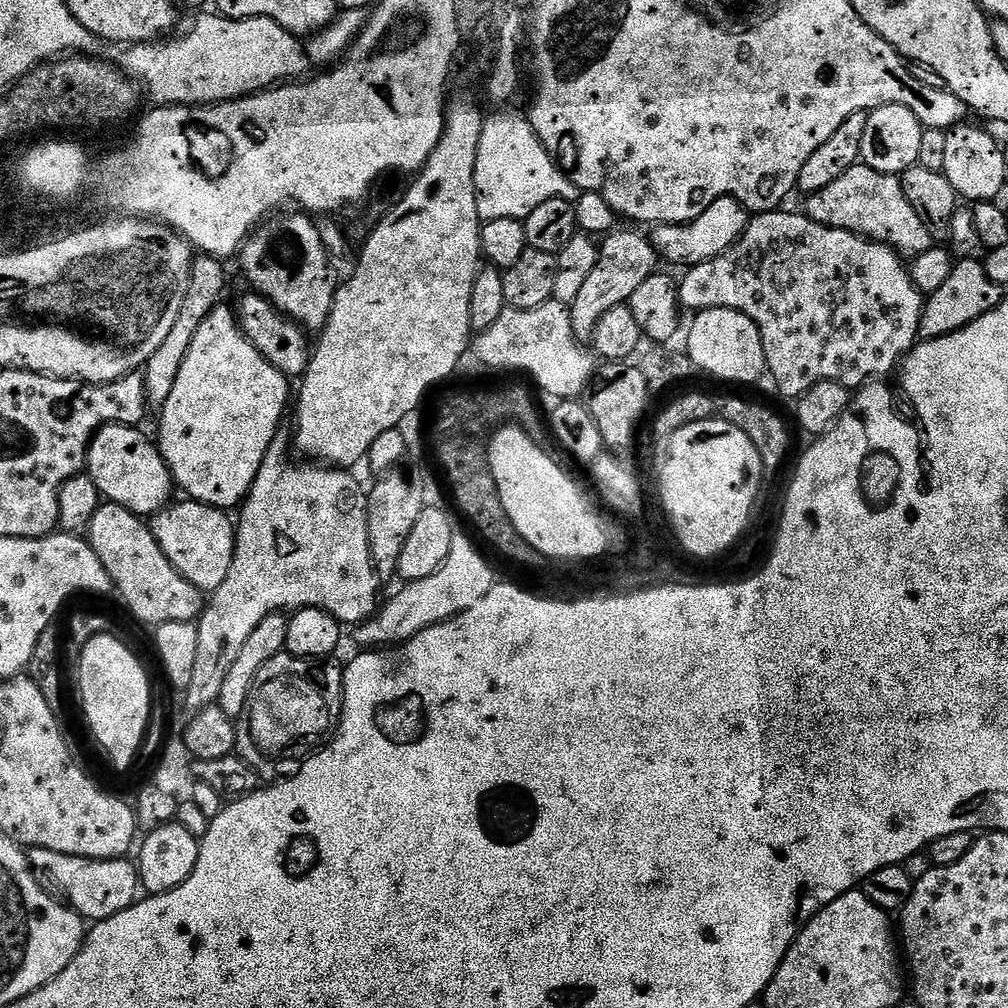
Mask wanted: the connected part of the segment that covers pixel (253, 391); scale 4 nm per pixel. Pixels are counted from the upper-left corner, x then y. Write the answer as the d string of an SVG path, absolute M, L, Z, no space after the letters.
M218 306L206 322L198 326L198 334L194 334L194 342L190 342L190 350L186 350L186 362L182 362L182 370L178 370L174 390L170 390L170 398L166 398L158 412L158 447L172 472L175 487L179 491L181 488L187 499L206 506L236 510L247 500L248 492L258 478L258 470L281 431L284 411L290 408L290 380L258 354L256 347L244 337L235 311L224 307Z

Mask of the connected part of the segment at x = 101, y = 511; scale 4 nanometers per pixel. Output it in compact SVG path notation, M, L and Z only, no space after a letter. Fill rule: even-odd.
M101 503L86 533L94 554L110 574L115 591L120 591L128 608L144 624L155 626L166 622L196 622L206 607L205 593L196 588L162 554L151 527L141 517L117 504Z

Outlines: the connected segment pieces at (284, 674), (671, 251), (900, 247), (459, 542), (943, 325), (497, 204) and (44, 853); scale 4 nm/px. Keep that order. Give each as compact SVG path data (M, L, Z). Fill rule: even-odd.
M281 654L270 658L262 670L258 670L258 678L254 678L254 686L248 695L248 705L244 708L243 719L248 720L248 724L240 722L236 724L236 752L241 760L249 764L251 768L265 781L275 782L285 775L284 767L296 756L296 747L308 748L307 750L316 750L321 747L333 735L334 729L340 722L340 711L344 708L344 668L341 665L328 664L332 662L321 662L319 660L303 660L297 656Z
M719 196L702 214L698 214L696 220L690 220L687 224L662 224L653 227L650 239L661 261L669 260L672 264L684 264L683 266L701 264L718 258L736 245L748 228L749 219L748 209L743 208L732 196Z
M863 162L856 164L842 178L837 178L826 190L811 193L803 211L814 222L838 230L852 232L856 236L867 236L895 248L905 257L911 258L934 247L934 233L925 228L922 218L910 206L900 185L900 176L882 174Z
M460 534L453 535L450 554L446 562L430 578L413 580L403 585L404 589L379 609L378 615L363 625L362 631L368 635L369 645L399 646L414 638L431 624L441 624L444 620L453 620L458 614L470 610L494 583L492 568L484 561L484 556ZM380 616L380 617L379 617Z
M960 258L952 265L950 278L946 278L939 290L934 290L924 301L924 313L920 319L921 341L942 338L946 334L954 334L970 322L982 318L982 314L990 314L1003 300L1006 299L1006 292L1003 287L990 282L990 274L986 274L983 263L976 258Z
M504 112L501 116L489 115L484 121L482 138L478 142L478 162L476 163L476 201L481 221L487 222L498 218L510 218L521 222L530 214L534 214L537 206L551 200L575 201L578 189L572 184L567 172L562 171L559 164L537 138L536 132L523 115L511 116Z
M41 848L27 849L26 855L33 869L41 877L49 876L64 891L63 899L72 911L88 922L105 920L126 910L131 904L136 903L141 891L137 865L133 861L131 864L131 859L128 858L95 860L74 854L58 854Z

